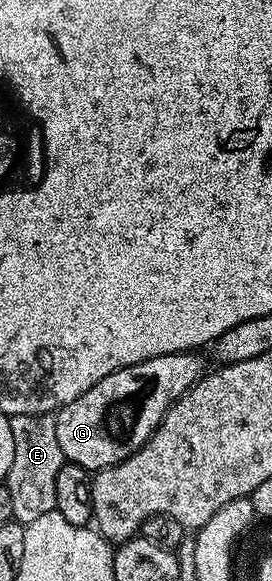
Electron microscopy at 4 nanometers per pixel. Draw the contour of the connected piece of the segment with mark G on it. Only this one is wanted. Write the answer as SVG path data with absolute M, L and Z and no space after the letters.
M203 353L163 354L142 364L110 372L90 392L55 411L59 447L65 459L89 472L105 470L126 460L150 440L166 412L206 373Z

